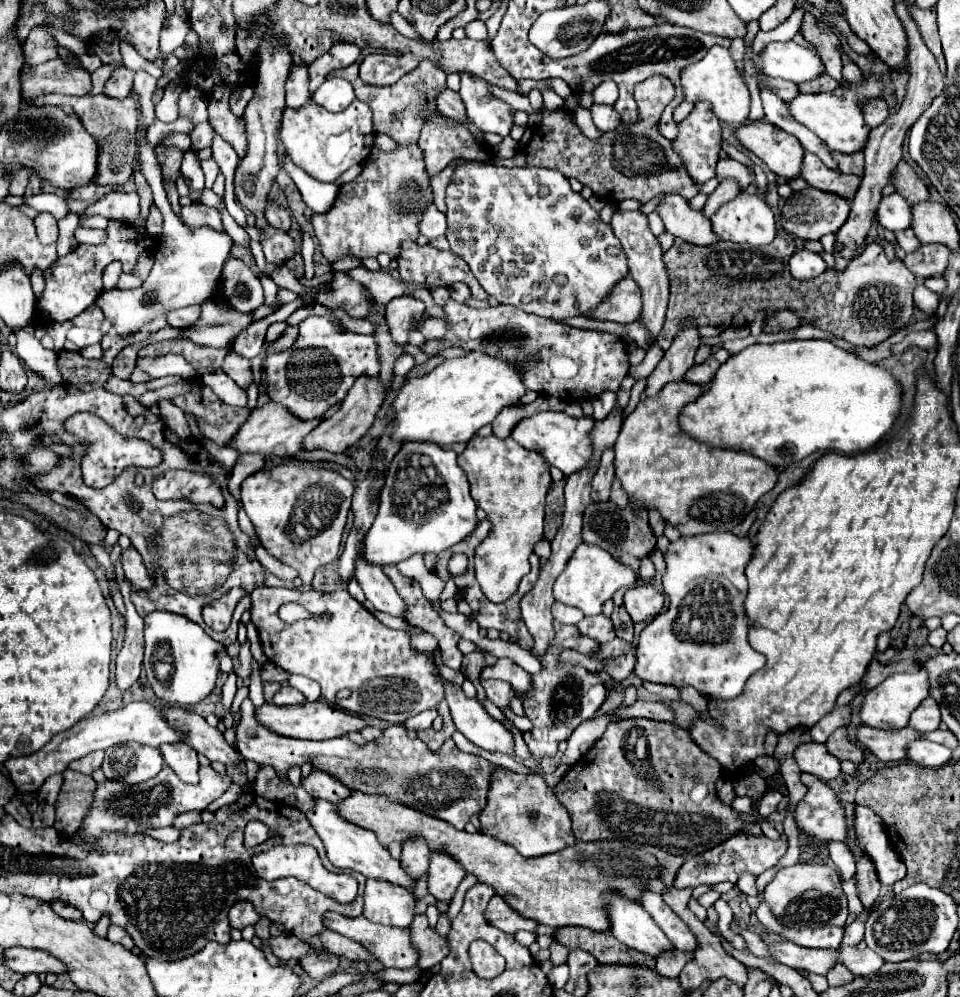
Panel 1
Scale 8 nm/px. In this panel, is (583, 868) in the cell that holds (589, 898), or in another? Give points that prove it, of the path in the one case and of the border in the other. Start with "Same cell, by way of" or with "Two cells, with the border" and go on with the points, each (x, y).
Same cell, by way of (590, 897)

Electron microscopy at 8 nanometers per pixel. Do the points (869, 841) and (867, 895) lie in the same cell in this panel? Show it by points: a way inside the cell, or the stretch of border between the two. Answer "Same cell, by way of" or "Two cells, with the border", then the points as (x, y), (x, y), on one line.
Two cells, with the border (863, 855), (868, 856), (870, 863), (874, 864), (874, 871), (876, 872), (878, 883), (881, 883), (882, 885)

